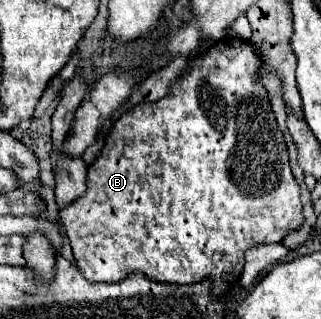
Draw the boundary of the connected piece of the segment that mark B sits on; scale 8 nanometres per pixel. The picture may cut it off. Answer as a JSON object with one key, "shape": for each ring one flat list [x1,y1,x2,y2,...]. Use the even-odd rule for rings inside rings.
{"shape":[[240,38,220,40,214,46,210,46,206,52,198,54,188,64,186,72,172,84,172,88,168,90,168,94,164,98,160,98,156,102,138,104,120,116,120,120,108,132,102,152,88,166,86,192,82,196,78,196,72,204,68,204,64,210,60,210,60,220,66,228,68,238,70,238,70,246,72,246,76,264,86,280,90,280,90,282,120,282,126,276,130,276,132,272,142,272,150,280,172,282,172,284,194,284,194,282,212,278,214,294,222,294,238,282,242,266,244,266,244,252,248,248,266,244,266,242,282,242,288,232,294,232,304,224,300,186,294,180,294,174,290,170,284,134,282,134,280,126,276,124,274,112,268,102,268,92,262,84,262,74,258,72,258,68,262,68,262,62,258,62,258,52,254,52,254,46,248,40,240,40]]}

